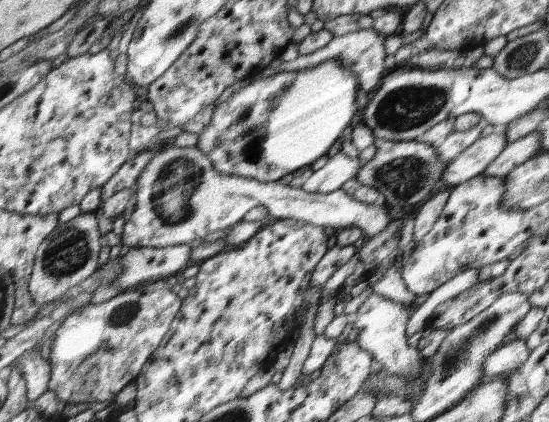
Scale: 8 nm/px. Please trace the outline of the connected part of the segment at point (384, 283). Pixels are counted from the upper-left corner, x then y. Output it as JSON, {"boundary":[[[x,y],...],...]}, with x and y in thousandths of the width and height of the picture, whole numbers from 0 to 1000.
{"boundary":[[[721,623],[692,656],[692,664],[689,664],[676,687],[681,694],[710,706],[710,711],[736,720],[747,742],[761,727],[754,716],[756,697],[743,690],[743,682],[736,675],[729,633]]]}

